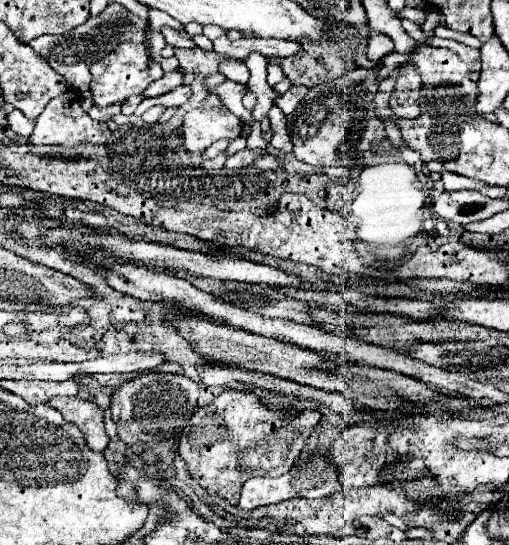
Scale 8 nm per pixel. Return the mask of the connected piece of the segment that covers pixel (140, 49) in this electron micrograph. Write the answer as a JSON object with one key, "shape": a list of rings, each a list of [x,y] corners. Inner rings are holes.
{"shape":[[[119,43],[117,49],[113,49],[109,55],[101,57],[99,61],[89,65],[91,71],[91,93],[93,93],[93,103],[97,107],[109,107],[115,103],[123,103],[133,95],[139,95],[145,91],[145,87],[153,81],[149,77],[149,55],[147,55],[147,43]]]}

